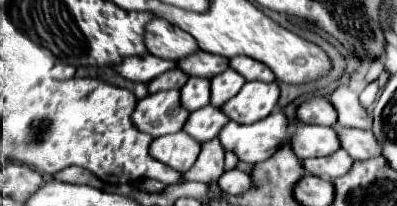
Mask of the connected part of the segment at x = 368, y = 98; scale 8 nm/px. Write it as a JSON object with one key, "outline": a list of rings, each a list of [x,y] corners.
{"outline":[[[375,80],[375,82],[367,84],[367,88],[359,94],[359,100],[361,100],[361,104],[363,104],[367,110],[373,108],[373,102],[377,100],[377,92],[379,92],[379,82]]]}

